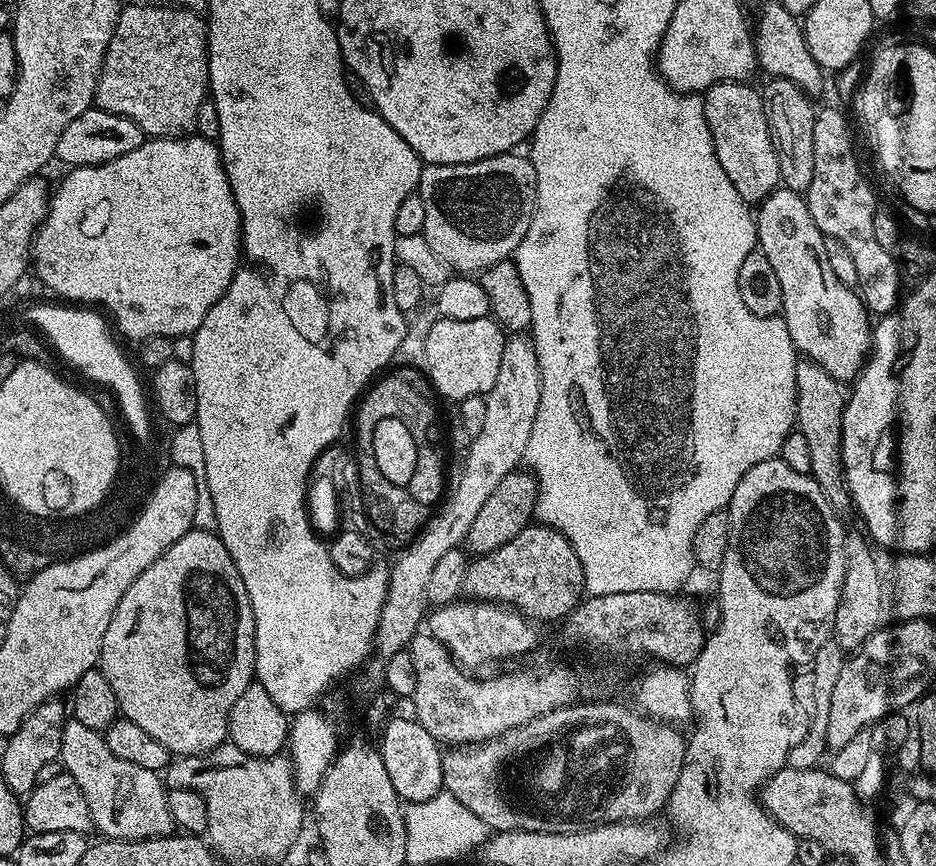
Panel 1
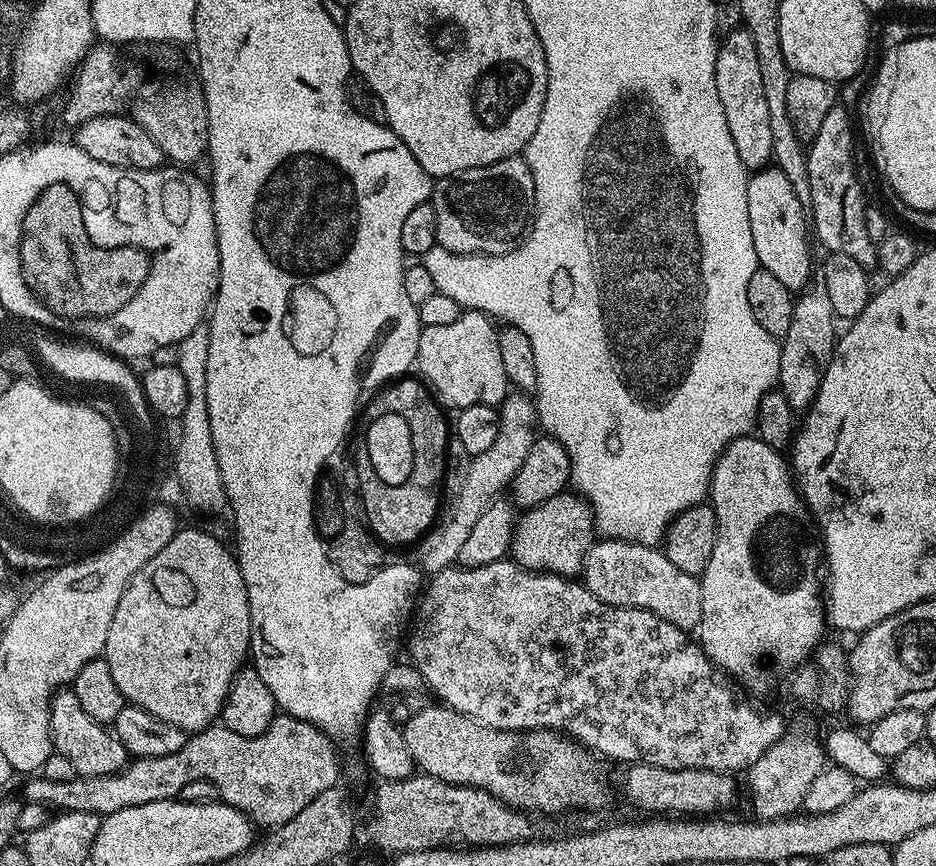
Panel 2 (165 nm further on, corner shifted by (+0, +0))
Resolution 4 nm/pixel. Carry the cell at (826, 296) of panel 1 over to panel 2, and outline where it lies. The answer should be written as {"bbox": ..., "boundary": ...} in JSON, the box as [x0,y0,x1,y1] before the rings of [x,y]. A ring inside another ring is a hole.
{"bbox":[746,166,813,290],"boundary":[[[765,166],[753,171],[746,186],[746,210],[750,210],[750,234],[754,238],[754,254],[759,267],[774,274],[774,278],[778,278],[782,286],[793,290],[807,288],[813,279],[812,248],[808,245],[810,220],[806,215],[806,205],[798,202],[798,194],[794,194],[794,186],[790,186],[790,178],[786,178],[786,174],[782,174],[782,170],[775,166]]]}

